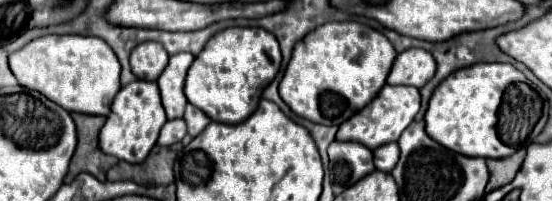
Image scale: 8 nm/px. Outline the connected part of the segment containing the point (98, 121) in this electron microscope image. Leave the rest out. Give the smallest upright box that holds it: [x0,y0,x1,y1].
[66,113,118,183]

